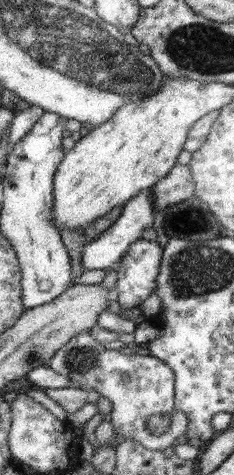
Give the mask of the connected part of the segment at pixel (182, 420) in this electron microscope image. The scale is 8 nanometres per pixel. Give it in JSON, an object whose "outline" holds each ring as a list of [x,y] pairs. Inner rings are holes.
{"outline":[[[90,332],[73,336],[55,355],[48,360],[49,367],[73,380],[73,387],[83,390],[95,390],[100,396],[111,401],[111,420],[120,439],[131,438],[141,442],[147,449],[165,449],[175,445],[176,439],[189,427],[186,413],[175,410],[177,387],[175,371],[166,362],[151,354],[140,351],[135,354],[123,354],[119,350],[108,350],[95,340]],[[172,414],[171,426],[161,434],[153,434],[147,429],[147,419],[151,415]]]}

